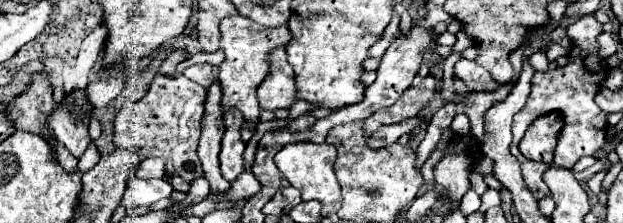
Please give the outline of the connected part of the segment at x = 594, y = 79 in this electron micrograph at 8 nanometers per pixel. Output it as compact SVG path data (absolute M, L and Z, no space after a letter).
M583 16L567 28L567 34L573 40L569 64L563 68L561 66L549 68L549 72L535 72L535 80L533 80L533 88L527 98L527 104L521 112L517 112L513 116L513 126L511 126L511 130L513 130L511 154L519 160L525 186L531 190L531 194L535 196L537 202L551 194L543 182L543 172L549 168L549 164L529 160L519 152L519 142L521 142L525 130L529 128L529 124L537 116L547 114L547 112L559 112L565 118L565 126L561 130L557 150L555 150L555 156L551 162L557 168L571 168L579 158L593 156L599 148L603 148L605 134L607 134L607 122L605 122L607 114L595 104L595 94L601 88L599 84L607 76L607 68L601 66L601 58L597 56L597 36L601 34L601 24L593 16Z

